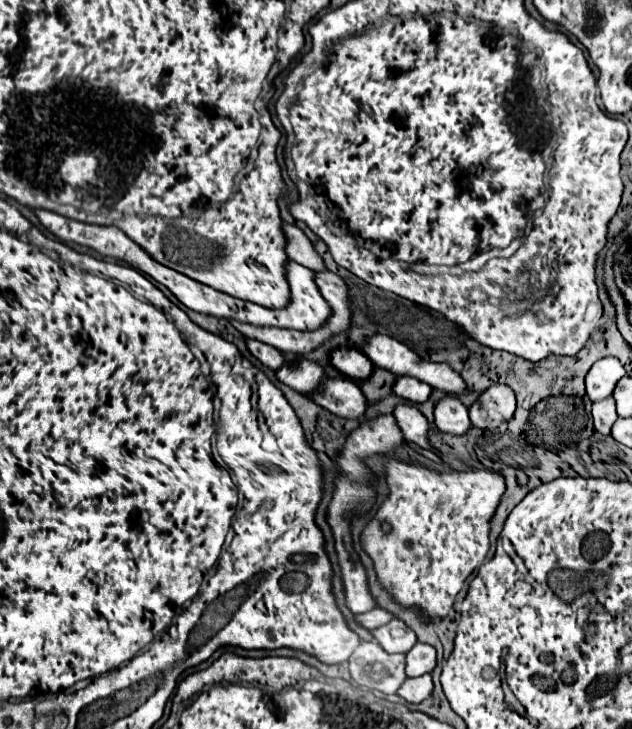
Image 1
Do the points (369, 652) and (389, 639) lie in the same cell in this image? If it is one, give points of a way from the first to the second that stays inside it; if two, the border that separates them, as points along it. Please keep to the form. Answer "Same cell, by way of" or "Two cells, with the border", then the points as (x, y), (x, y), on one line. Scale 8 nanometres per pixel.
Two cells, with the border (375, 640), (386, 651), (388, 651), (389, 654), (405, 654)

